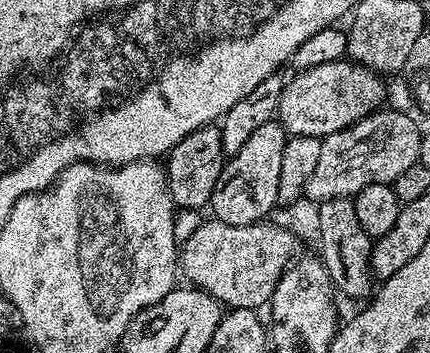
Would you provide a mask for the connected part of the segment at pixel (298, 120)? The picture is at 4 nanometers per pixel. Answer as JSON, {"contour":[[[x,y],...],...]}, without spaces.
{"contour":[[[347,59],[321,63],[321,67],[309,67],[294,76],[284,89],[278,90],[277,106],[277,120],[292,137],[322,139],[333,135],[376,112],[384,104],[383,96],[387,93],[380,74]]]}

